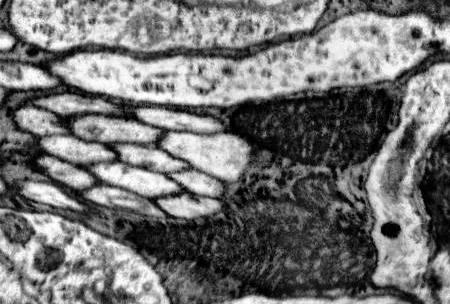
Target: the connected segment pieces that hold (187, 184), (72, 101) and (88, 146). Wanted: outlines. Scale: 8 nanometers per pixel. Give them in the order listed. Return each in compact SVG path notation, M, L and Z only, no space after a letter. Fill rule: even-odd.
M184 169L180 173L166 173L170 175L176 183L180 183L188 193L194 195L206 195L206 197L222 197L224 193L224 183L216 181L216 177L202 173L198 169Z
M64 91L64 93L50 93L42 97L34 97L30 101L36 107L42 107L46 111L52 111L60 117L70 115L84 115L84 113L102 113L102 115L118 115L122 117L122 103L108 101L104 97L90 97L76 91Z
M48 135L38 137L36 145L48 155L54 155L58 159L64 159L74 165L88 165L98 161L116 161L116 153L108 149L104 143L88 143L80 141L74 135Z

